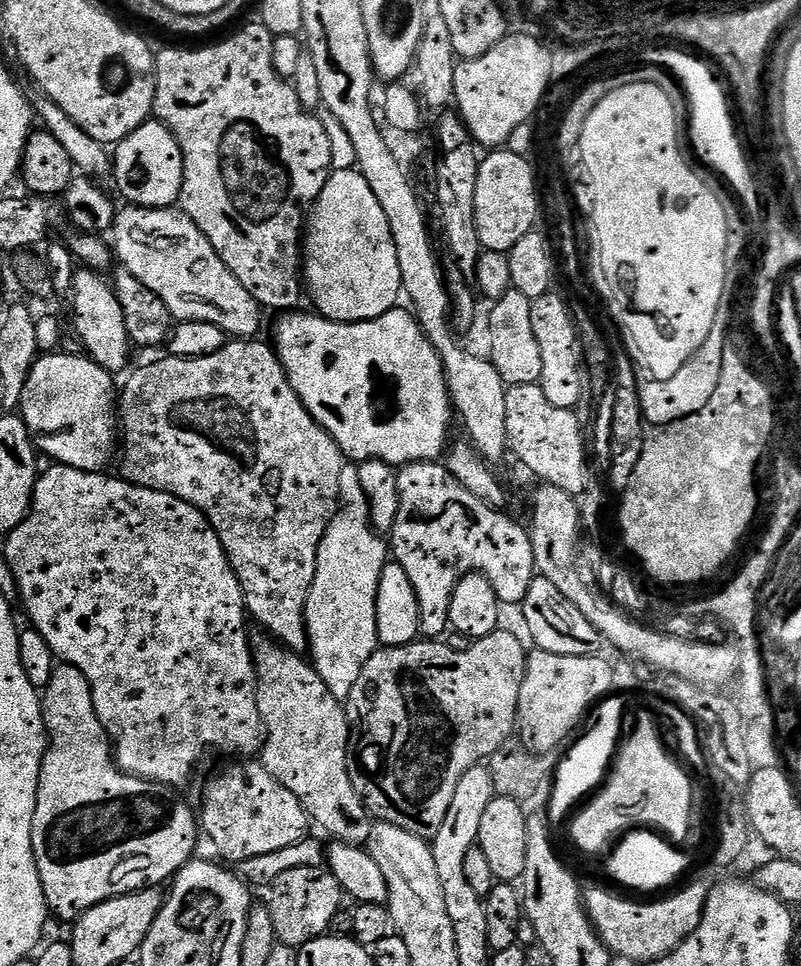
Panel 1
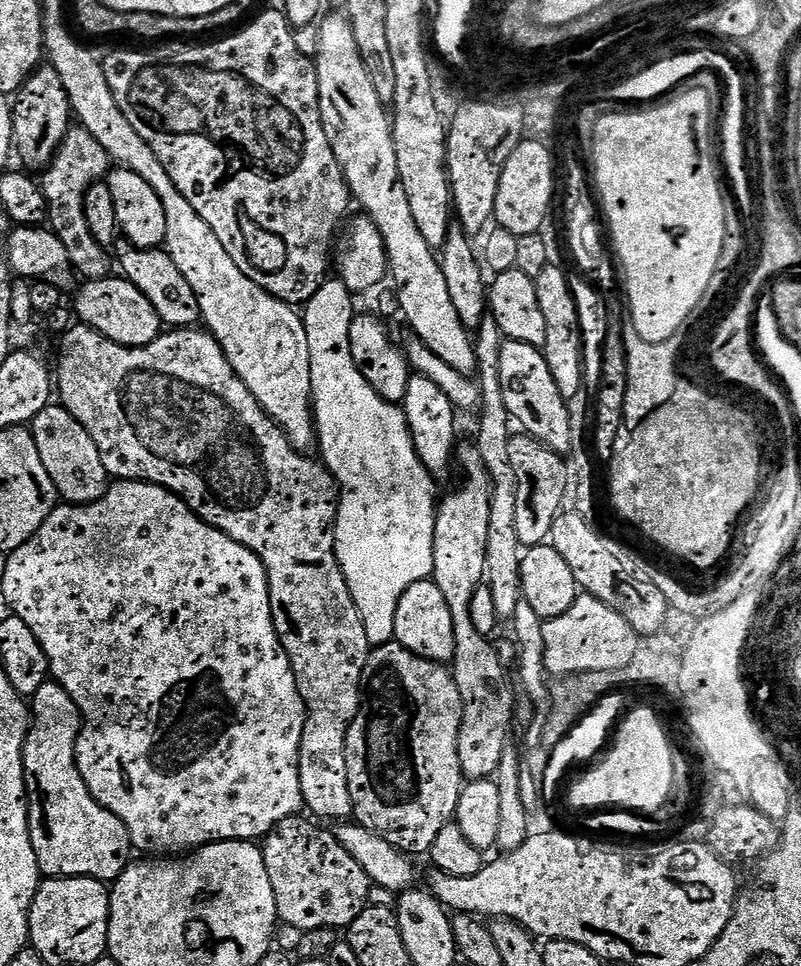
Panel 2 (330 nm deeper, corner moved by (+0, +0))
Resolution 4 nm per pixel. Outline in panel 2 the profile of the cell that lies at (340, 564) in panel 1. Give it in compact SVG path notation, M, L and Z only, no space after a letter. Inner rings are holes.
M329 278L325 280L322 286L318 286L318 294L314 294L314 298L310 298L310 302L303 305L302 315L306 326L306 343L310 346L310 382L312 383L312 402L316 426L315 439L318 441L318 448L320 444L321 454L319 453L319 455L322 457L322 463L335 478L340 494L340 509L336 515L336 557L338 558L338 566L346 578L346 586L354 598L354 606L358 606L362 626L366 626L368 643L375 646L390 644L395 641L394 618L398 614L398 602L402 602L402 594L406 594L406 590L410 590L410 586L414 586L414 582L422 582L432 575L434 570L434 526L436 525L436 513L438 511L438 495L436 496L437 481L418 458L418 450L414 450L414 438L410 434L410 426L404 417L403 407L400 404L391 404L390 401L382 399L378 390L374 390L374 386L370 386L370 382L366 382L366 378L362 378L362 370L358 370L358 366L354 362L354 354L350 354L350 326L354 319L352 300L354 300L354 294L345 286L343 280Z

